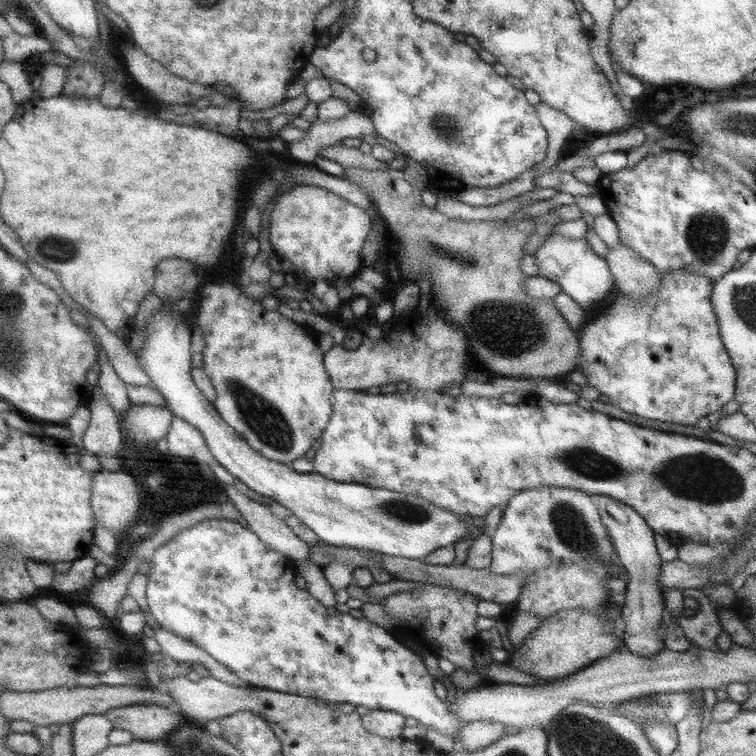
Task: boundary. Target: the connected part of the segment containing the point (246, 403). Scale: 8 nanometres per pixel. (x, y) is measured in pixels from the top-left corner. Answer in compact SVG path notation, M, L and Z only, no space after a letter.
M221 281L203 284L199 295L199 301L194 306L194 314L198 320L198 326L203 330L203 337L206 343L206 348L203 353L204 365L202 370L204 374L210 376L210 380L216 389L217 395L214 400L214 408L219 412L220 416L253 448L259 452L264 458L274 460L276 462L288 464L305 454L312 448L314 440L321 438L326 425L333 416L332 407L332 381L326 373L326 368L323 363L323 354L320 347L318 347L316 335L304 324L298 323L292 319L288 319L280 315L278 311L266 311L262 307L261 301L254 301L246 297L240 291L241 285L238 283L230 283L229 281Z

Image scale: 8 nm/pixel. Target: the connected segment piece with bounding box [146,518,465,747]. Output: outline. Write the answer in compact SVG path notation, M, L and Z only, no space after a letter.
M212 518L206 519L186 530L177 534L170 542L161 546L151 558L150 573L147 575L146 598L148 598L148 611L161 625L161 628L166 629L174 634L189 641L193 645L205 650L215 658L220 664L224 664L228 670L235 672L242 680L248 682L251 686L258 688L272 689L281 693L292 693L305 697L314 697L324 700L326 703L350 703L356 707L362 706L371 710L388 710L399 713L406 719L412 718L418 720L420 724L430 727L432 730L443 732L449 736L456 744L460 746L459 736L461 736L461 727L465 724L464 721L458 720L448 704L444 702L435 691L436 678L430 675L428 668L422 662L422 659L412 650L408 650L396 638L394 638L391 630L386 630L373 622L370 622L366 617L357 619L349 613L339 612L336 608L326 608L315 600L308 590L300 590L296 586L295 580L280 580L283 574L286 574L286 568L294 567L294 561L287 556L284 556L277 550L272 550L265 542L259 539L257 534L254 534L247 526L228 520L227 518Z

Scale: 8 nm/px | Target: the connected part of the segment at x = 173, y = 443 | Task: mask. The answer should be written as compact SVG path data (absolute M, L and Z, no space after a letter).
M174 416L170 432L167 434L170 454L176 454L182 458L193 457L207 445L204 435L192 424L179 416Z

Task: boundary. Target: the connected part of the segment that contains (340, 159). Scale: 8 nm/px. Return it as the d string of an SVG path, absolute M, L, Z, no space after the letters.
M342 144L329 146L319 151L319 156L338 163L344 168L360 168L366 170L388 170L385 162L377 161L371 154L362 153L359 149L348 148Z

